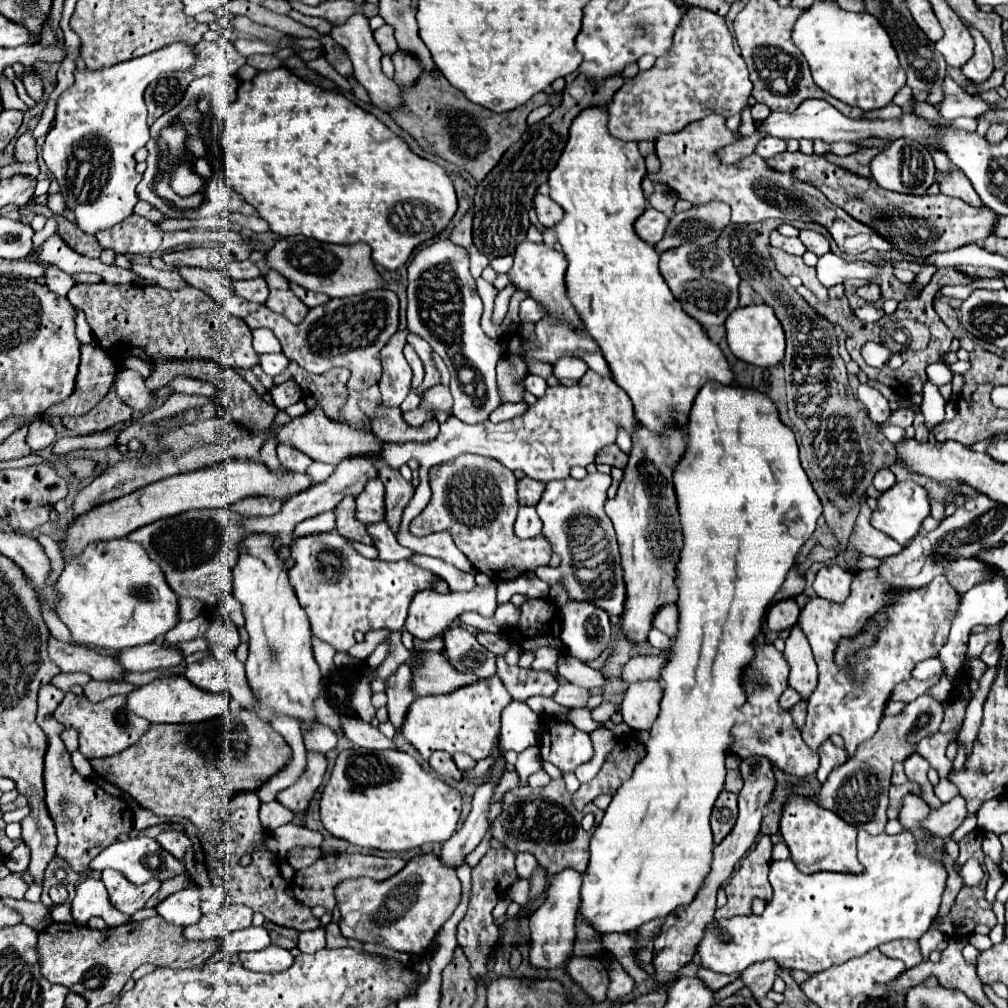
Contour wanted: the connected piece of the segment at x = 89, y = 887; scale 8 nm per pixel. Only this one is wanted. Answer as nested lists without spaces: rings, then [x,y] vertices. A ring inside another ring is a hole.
[[[87,878],[77,886],[77,894],[71,902],[71,914],[75,924],[85,924],[91,916],[105,918],[107,926],[121,926],[129,922],[129,916],[121,914],[109,904],[103,882],[93,878]]]

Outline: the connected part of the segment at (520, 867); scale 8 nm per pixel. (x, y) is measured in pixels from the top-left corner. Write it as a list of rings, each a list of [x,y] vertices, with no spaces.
[[[525,852],[525,854],[519,854],[519,856],[517,856],[517,874],[519,874],[521,878],[531,878],[535,866],[539,866],[539,864],[535,862],[535,856],[533,856],[533,854],[527,854],[527,852]]]

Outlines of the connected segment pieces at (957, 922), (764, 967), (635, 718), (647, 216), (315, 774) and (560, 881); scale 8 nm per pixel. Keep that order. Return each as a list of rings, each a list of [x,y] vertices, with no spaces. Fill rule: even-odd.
[[[985,880],[973,888],[961,888],[951,912],[941,920],[939,930],[951,938],[961,938],[973,934],[977,924],[993,928],[997,918],[991,904],[985,900]]]
[[[771,960],[763,962],[763,964],[751,964],[747,970],[741,972],[741,980],[751,990],[755,1000],[763,1000],[767,996],[767,992],[773,988],[777,970],[779,970],[779,966],[773,964]]]
[[[643,680],[627,684],[621,702],[623,720],[633,730],[649,730],[659,714],[659,702],[663,688],[659,680]]]
[[[647,208],[637,220],[635,220],[635,232],[637,236],[647,242],[647,244],[657,244],[663,238],[665,226],[667,226],[667,216],[661,214],[655,208]]]
[[[307,752],[307,765],[310,766],[305,770],[305,776],[301,776],[295,786],[289,786],[277,794],[277,800],[293,812],[303,812],[307,808],[309,800],[313,798],[313,792],[323,780],[327,760],[318,752]]]
[[[563,870],[553,876],[553,882],[547,892],[547,900],[541,908],[537,908],[529,918],[531,928],[531,950],[529,950],[529,962],[535,968],[553,970],[565,964],[575,946],[575,922],[577,922],[577,910],[579,910],[579,890],[581,890],[581,874],[577,870]]]

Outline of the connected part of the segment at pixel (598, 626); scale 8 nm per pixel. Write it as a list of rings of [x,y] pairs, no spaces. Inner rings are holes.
[[[567,602],[561,608],[561,642],[565,644],[565,652],[581,662],[593,662],[601,656],[601,652],[609,646],[611,640],[611,620],[609,614],[589,602]]]

